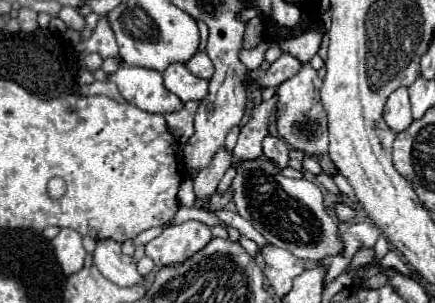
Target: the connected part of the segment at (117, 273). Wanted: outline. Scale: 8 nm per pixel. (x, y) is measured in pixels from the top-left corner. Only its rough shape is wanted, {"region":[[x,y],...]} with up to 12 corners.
{"region":[[112,239],[96,243],[94,267],[120,287],[144,277],[132,257]]}

